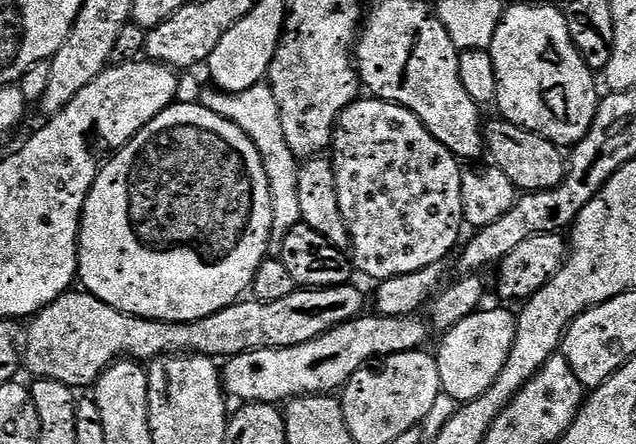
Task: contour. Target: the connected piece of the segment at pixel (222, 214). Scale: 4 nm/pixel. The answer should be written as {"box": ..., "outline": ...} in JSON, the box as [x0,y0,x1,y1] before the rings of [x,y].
{"box":[78,102,274,324],"outline":[[[175,102],[163,110],[148,126],[144,126],[123,148],[117,149],[110,161],[101,165],[96,182],[86,199],[82,211],[82,227],[78,229],[78,275],[81,287],[91,296],[108,302],[116,310],[129,316],[139,316],[145,320],[163,320],[166,324],[187,324],[200,318],[208,318],[230,304],[236,304],[247,295],[250,283],[254,281],[256,270],[267,259],[270,240],[274,236],[272,218],[272,190],[268,184],[268,174],[260,158],[260,150],[228,118],[220,118],[205,103],[181,104]]]}

